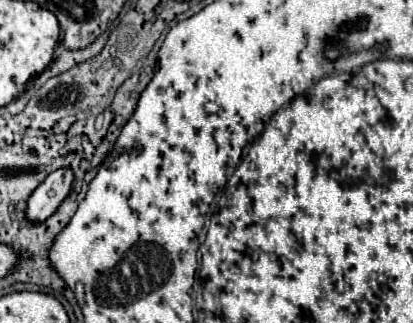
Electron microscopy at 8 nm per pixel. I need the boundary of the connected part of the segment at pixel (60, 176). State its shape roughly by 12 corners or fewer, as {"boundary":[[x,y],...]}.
{"boundary":[[74,171],[50,173],[28,199],[28,219],[44,221],[70,193]]}

